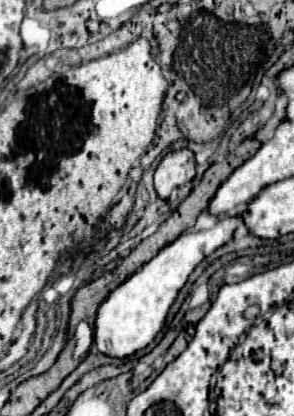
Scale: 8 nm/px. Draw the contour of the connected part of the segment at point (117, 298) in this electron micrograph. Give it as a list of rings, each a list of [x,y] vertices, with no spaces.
[[[242,214],[218,218],[214,228],[200,232],[184,232],[178,240],[162,248],[150,262],[146,262],[136,274],[122,282],[110,296],[102,302],[96,314],[94,344],[110,358],[128,358],[138,350],[144,350],[164,328],[166,314],[170,312],[178,292],[186,284],[192,270],[216,248],[232,240],[236,228],[242,224]]]

